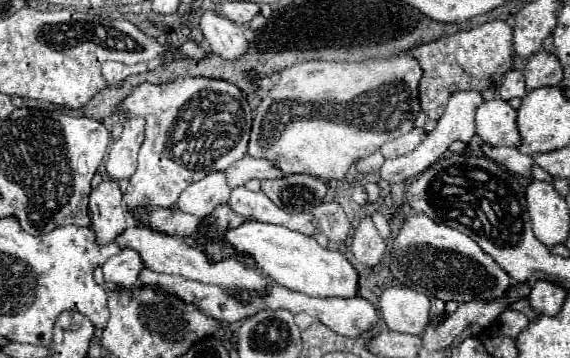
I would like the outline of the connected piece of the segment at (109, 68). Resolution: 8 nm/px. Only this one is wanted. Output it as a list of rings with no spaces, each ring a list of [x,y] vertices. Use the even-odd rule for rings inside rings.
[[[105,61],[101,67],[101,73],[109,85],[121,85],[129,75],[133,73],[145,73],[147,63],[137,63],[137,65],[123,65],[117,61]]]

